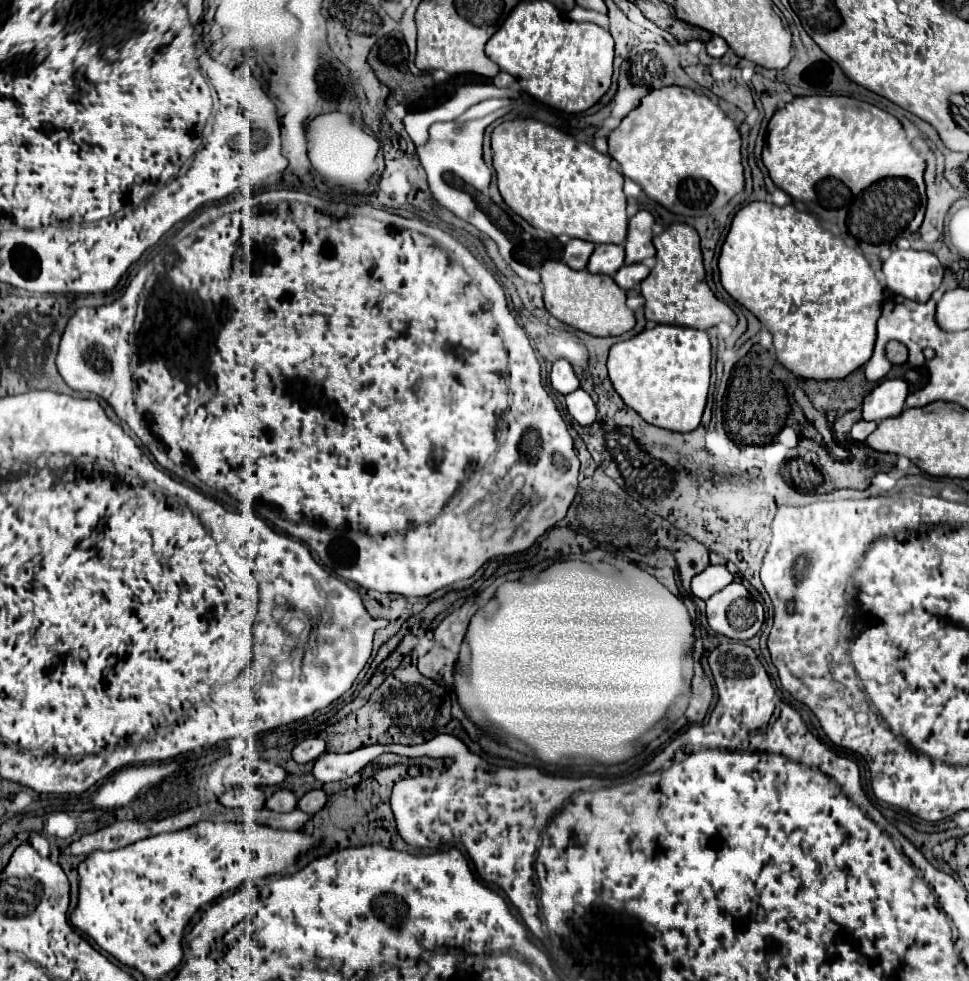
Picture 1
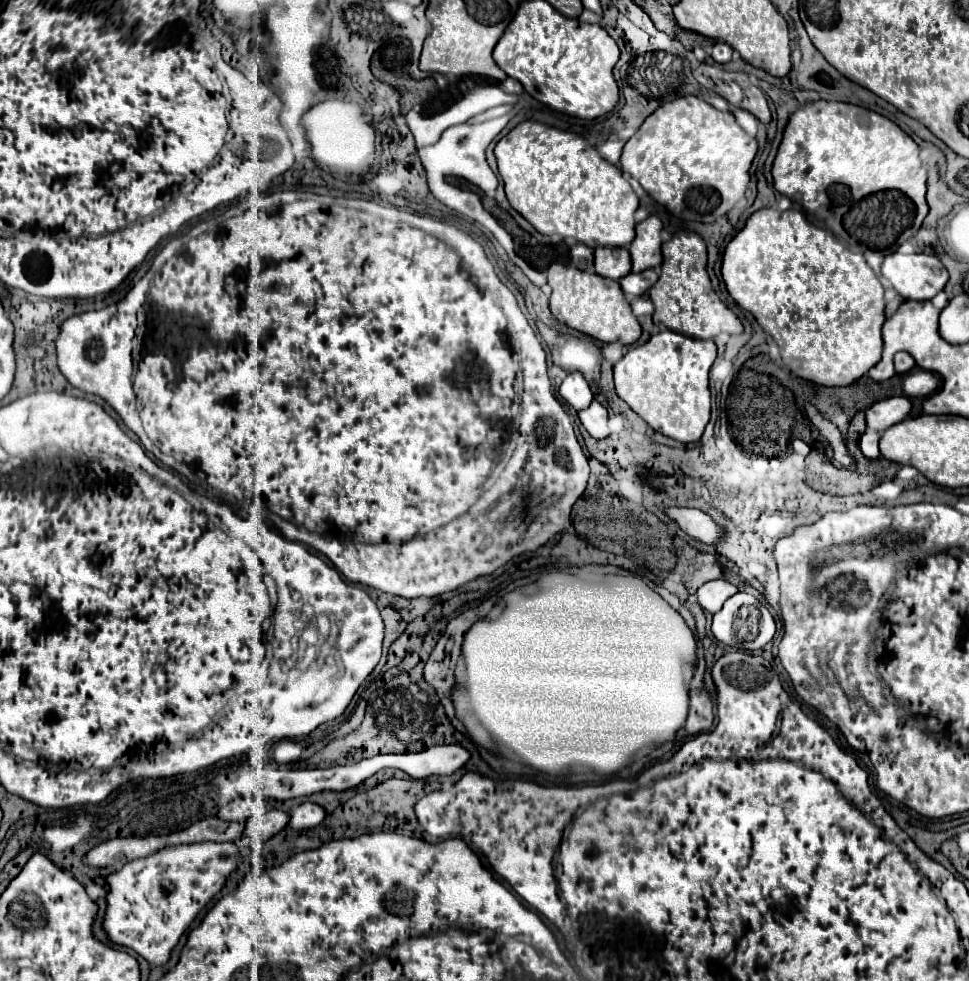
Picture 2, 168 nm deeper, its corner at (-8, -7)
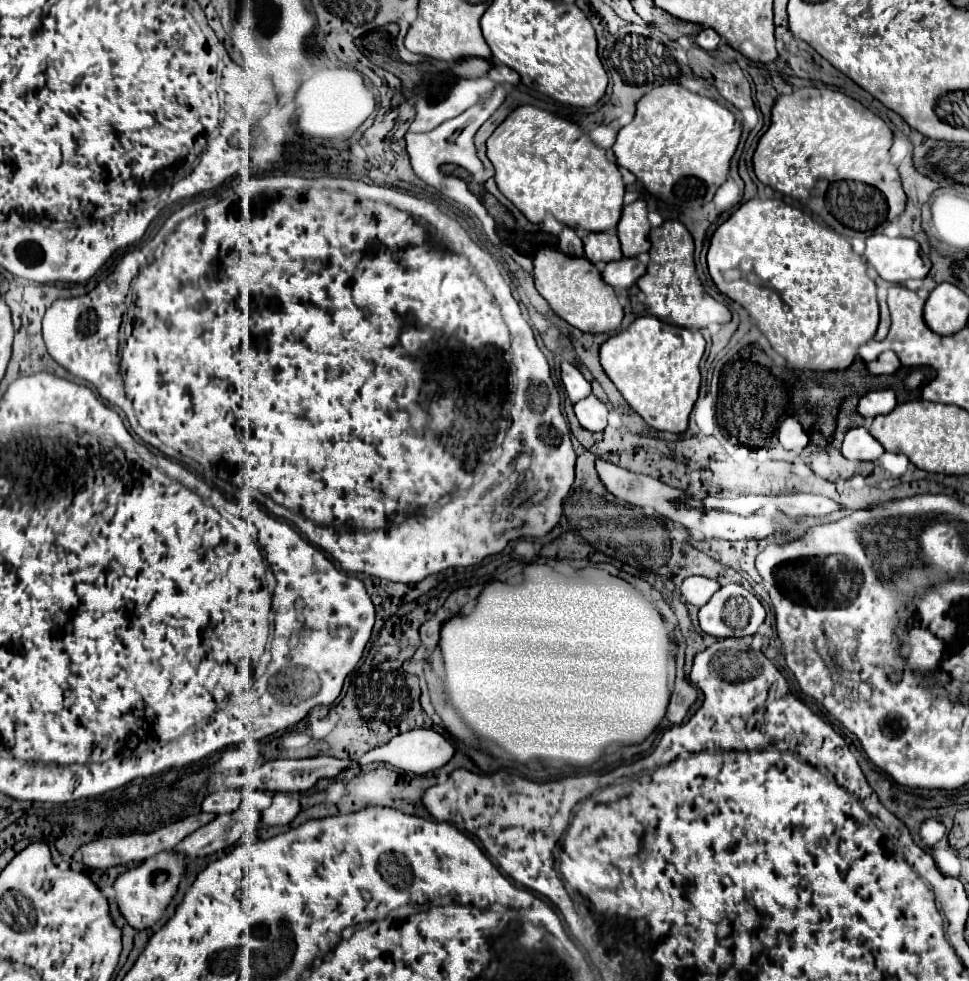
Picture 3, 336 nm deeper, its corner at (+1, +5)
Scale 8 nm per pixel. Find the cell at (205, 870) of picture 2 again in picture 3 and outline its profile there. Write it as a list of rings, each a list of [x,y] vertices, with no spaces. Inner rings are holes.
[[[162,851],[156,857],[146,859],[142,865],[122,873],[116,879],[114,889],[116,889],[118,907],[120,907],[122,915],[126,917],[126,921],[138,931],[146,929],[146,927],[152,927],[164,915],[166,905],[176,895],[182,873],[184,873],[184,857],[178,855],[178,853],[174,855],[172,851]]]

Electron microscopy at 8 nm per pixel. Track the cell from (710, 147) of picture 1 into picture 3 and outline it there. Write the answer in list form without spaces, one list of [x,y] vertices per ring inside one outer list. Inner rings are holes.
[[[682,85],[656,87],[638,101],[638,111],[626,127],[620,129],[616,143],[612,145],[616,163],[638,177],[638,181],[664,203],[680,207],[700,207],[712,201],[716,189],[728,179],[730,159],[738,147],[742,133],[740,121],[714,99],[692,93]]]

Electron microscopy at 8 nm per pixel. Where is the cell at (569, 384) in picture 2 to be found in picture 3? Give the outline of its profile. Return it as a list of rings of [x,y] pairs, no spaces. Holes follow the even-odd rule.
[[[562,363],[562,383],[566,389],[566,395],[570,397],[572,403],[578,403],[580,399],[586,399],[592,393],[590,383],[584,379],[584,375],[578,371],[576,365],[572,363]]]

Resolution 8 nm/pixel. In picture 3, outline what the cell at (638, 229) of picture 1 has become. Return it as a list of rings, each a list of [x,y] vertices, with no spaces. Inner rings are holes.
[[[634,201],[624,205],[622,219],[618,223],[618,237],[622,243],[624,257],[636,257],[650,249],[648,241],[650,221],[648,221],[648,207],[646,201]]]

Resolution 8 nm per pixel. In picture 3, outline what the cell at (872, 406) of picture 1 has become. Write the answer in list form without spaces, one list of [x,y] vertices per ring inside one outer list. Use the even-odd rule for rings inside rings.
[[[882,389],[882,391],[870,391],[864,397],[860,397],[858,403],[858,413],[862,417],[878,417],[886,415],[896,407],[896,395],[892,389]]]

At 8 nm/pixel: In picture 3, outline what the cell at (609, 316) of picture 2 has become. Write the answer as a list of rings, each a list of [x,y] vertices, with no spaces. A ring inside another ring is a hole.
[[[544,247],[534,257],[534,283],[554,313],[584,333],[610,333],[622,323],[624,311],[614,289],[602,281],[598,265],[586,257],[568,257],[556,249]]]

